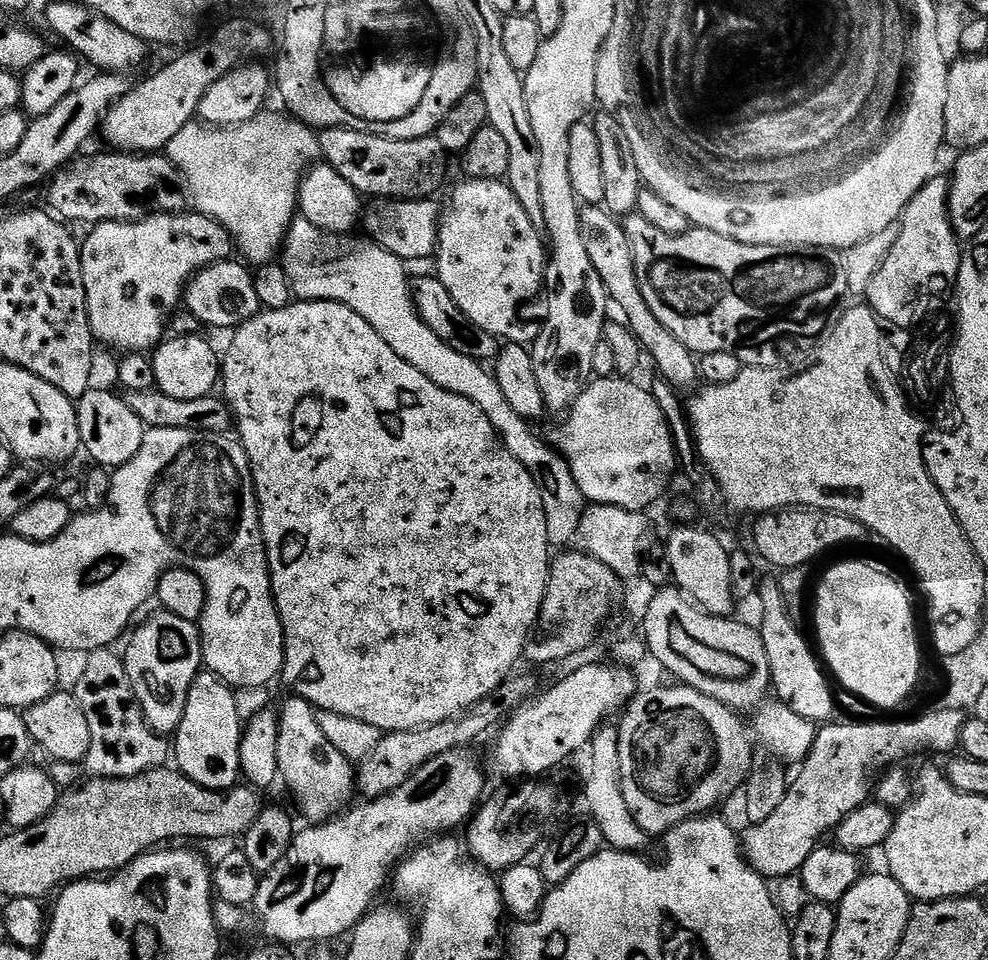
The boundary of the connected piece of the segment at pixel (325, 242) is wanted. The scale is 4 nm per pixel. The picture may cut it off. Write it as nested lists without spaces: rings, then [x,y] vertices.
[[[297,218],[292,221],[288,228],[288,236],[284,240],[282,249],[282,263],[286,270],[286,278],[290,278],[293,297],[297,301],[301,300],[329,300],[350,306],[358,318],[370,322],[370,327],[384,339],[386,346],[402,358],[402,362],[410,362],[414,370],[422,370],[430,382],[442,386],[442,390],[450,390],[450,394],[458,394],[462,398],[470,398],[486,418],[490,418],[490,426],[494,426],[496,435],[506,450],[526,466],[530,478],[534,478],[534,486],[538,486],[538,494],[542,497],[542,510],[546,510],[546,534],[548,543],[553,549],[560,550],[571,545],[578,530],[578,524],[582,519],[582,514],[586,507],[586,501],[582,490],[578,490],[578,482],[574,482],[574,474],[570,474],[570,468],[553,447],[552,449],[543,444],[538,437],[532,433],[533,425],[527,420],[523,420],[517,412],[510,407],[510,402],[506,402],[506,397],[498,386],[495,375],[488,372],[483,363],[479,360],[462,358],[458,350],[450,350],[430,326],[426,326],[420,320],[420,315],[416,309],[416,304],[412,301],[413,285],[408,284],[408,272],[405,261],[399,260],[394,254],[390,254],[382,246],[375,244],[370,238],[359,240],[356,234],[337,234],[334,232],[323,232],[318,226],[314,226],[310,221]]]

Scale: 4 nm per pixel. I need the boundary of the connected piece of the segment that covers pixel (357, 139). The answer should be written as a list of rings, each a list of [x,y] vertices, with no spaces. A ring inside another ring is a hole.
[[[325,128],[319,133],[320,155],[323,163],[330,165],[335,172],[342,174],[354,190],[368,198],[390,200],[426,200],[435,197],[436,191],[448,176],[449,153],[442,150],[435,134],[417,140],[391,140],[389,136],[375,136],[361,129]]]

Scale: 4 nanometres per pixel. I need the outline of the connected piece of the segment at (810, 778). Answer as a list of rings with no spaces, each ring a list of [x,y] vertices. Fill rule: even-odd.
[[[941,707],[940,712],[932,712],[929,716],[920,716],[917,720],[900,720],[897,724],[836,724],[837,722],[829,722],[819,729],[816,733],[816,741],[810,750],[810,754],[799,765],[798,771],[800,773],[796,776],[796,781],[792,785],[787,785],[782,803],[778,806],[778,810],[766,819],[761,824],[751,825],[747,830],[748,833],[743,833],[742,836],[742,851],[744,859],[747,860],[748,865],[756,871],[759,876],[767,878],[769,881],[775,882],[779,876],[792,876],[795,877],[799,873],[800,868],[806,862],[806,858],[810,858],[810,854],[821,843],[820,840],[824,835],[831,833],[842,822],[842,818],[846,818],[846,814],[850,814],[858,806],[862,806],[870,796],[870,785],[873,783],[874,777],[881,770],[887,769],[889,766],[899,765],[900,760],[904,760],[907,756],[916,756],[919,752],[948,752],[951,748],[955,749],[960,742],[960,735],[966,719],[965,713],[959,708],[945,708]]]

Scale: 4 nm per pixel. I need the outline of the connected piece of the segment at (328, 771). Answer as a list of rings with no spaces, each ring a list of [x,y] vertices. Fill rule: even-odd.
[[[301,696],[288,699],[292,700],[281,706],[280,725],[274,728],[274,762],[280,771],[279,779],[292,791],[301,814],[308,819],[305,821],[323,824],[353,803],[354,764],[326,742],[326,734],[322,734],[322,726],[316,721],[317,709]]]

